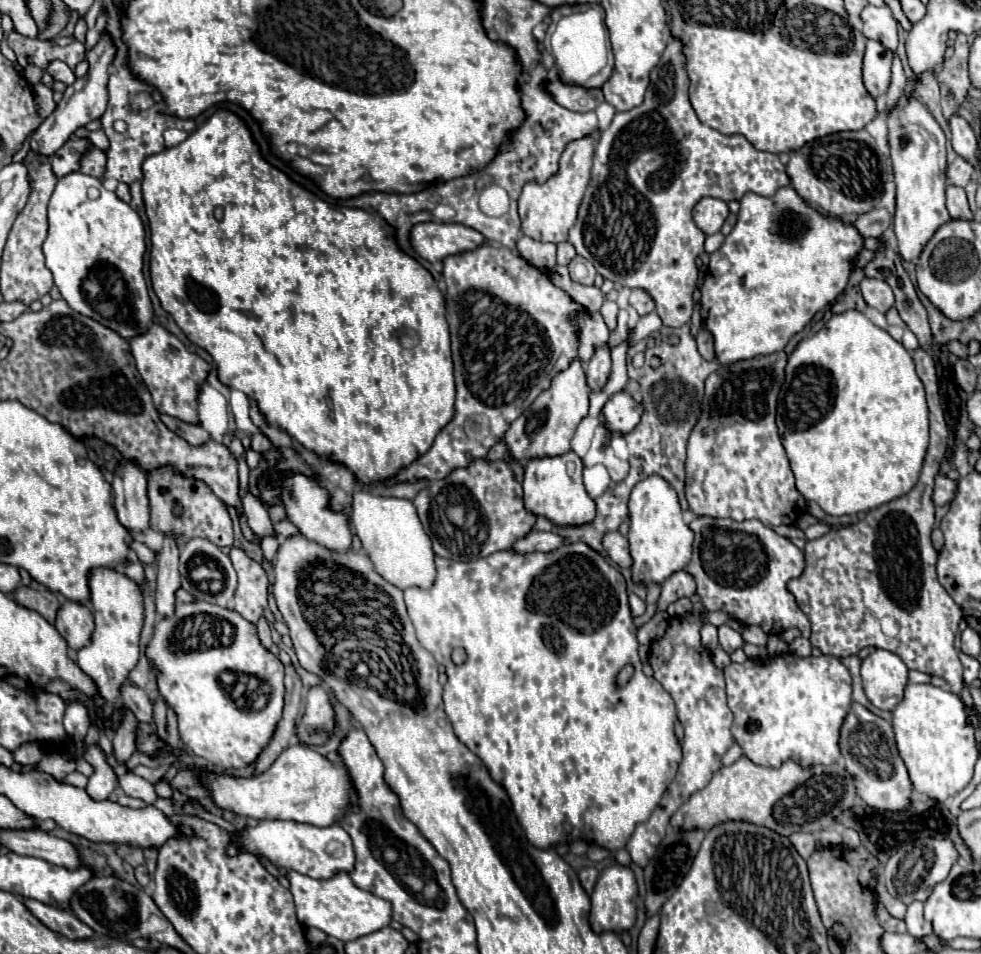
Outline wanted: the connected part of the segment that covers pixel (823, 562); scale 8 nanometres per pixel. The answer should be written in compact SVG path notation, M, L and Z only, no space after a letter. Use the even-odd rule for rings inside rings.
M916 349L912 359L926 387L930 409L930 445L916 487L908 495L868 511L866 519L858 523L832 529L808 541L804 547L806 569L798 579L790 581L788 587L812 623L812 647L820 649L824 655L842 659L856 655L864 647L886 649L896 653L906 667L938 675L948 681L950 691L960 693L964 667L954 649L954 637L964 619L964 611L938 583L938 551L932 547L930 539L934 525L934 477L940 471L948 447L948 427L940 405L940 387L932 357L924 349ZM884 617L896 621L898 633L894 637L884 635Z

